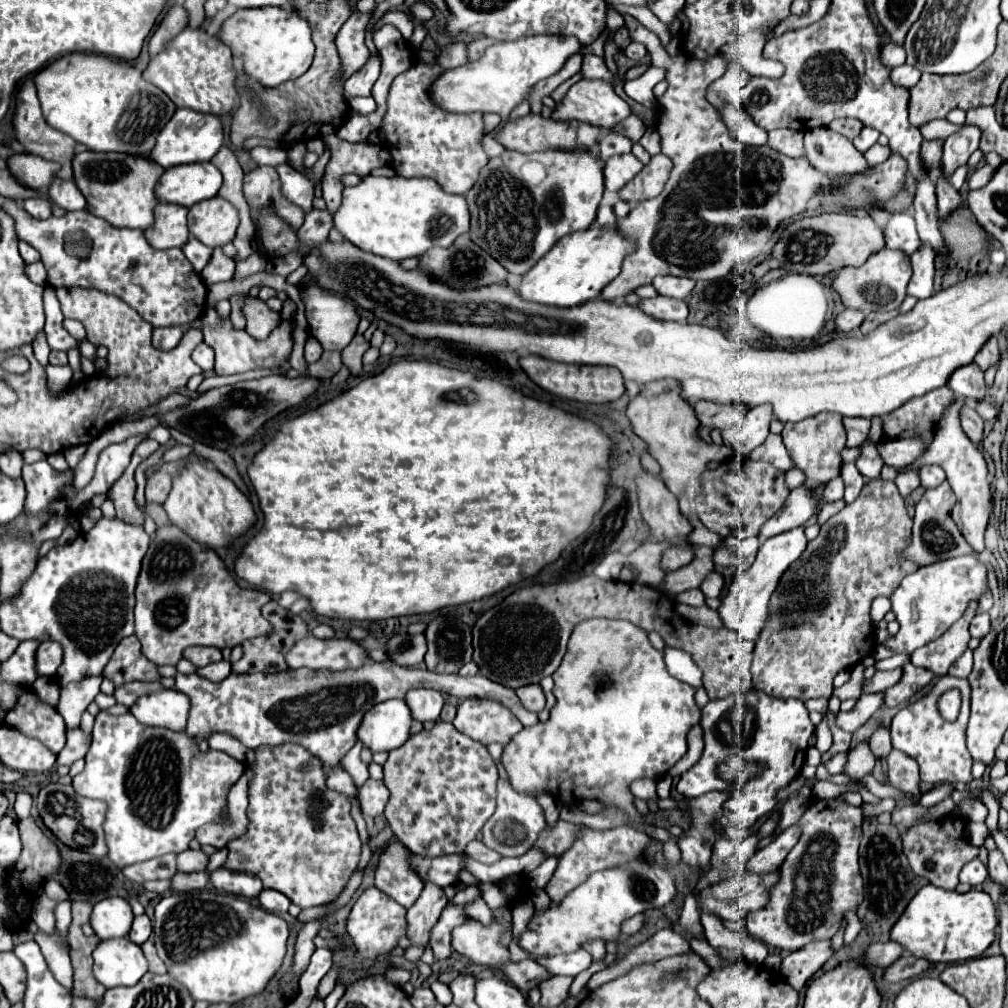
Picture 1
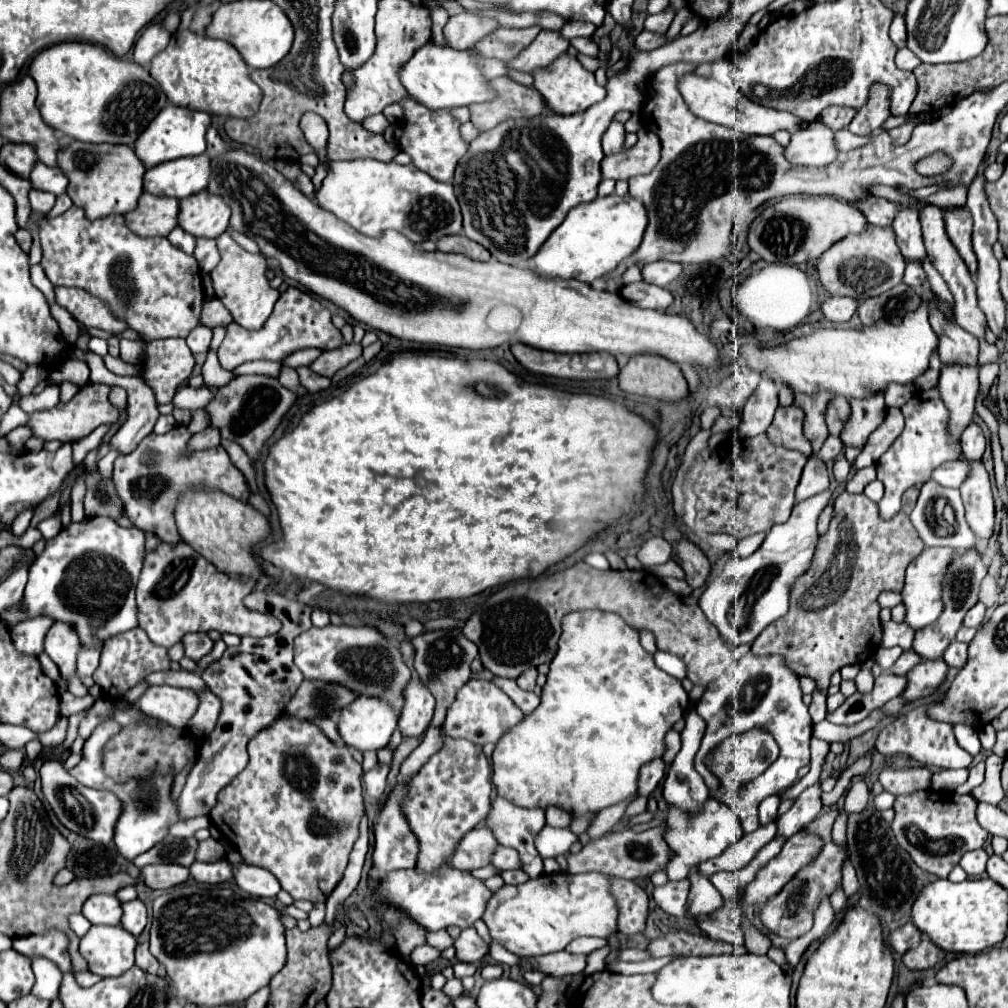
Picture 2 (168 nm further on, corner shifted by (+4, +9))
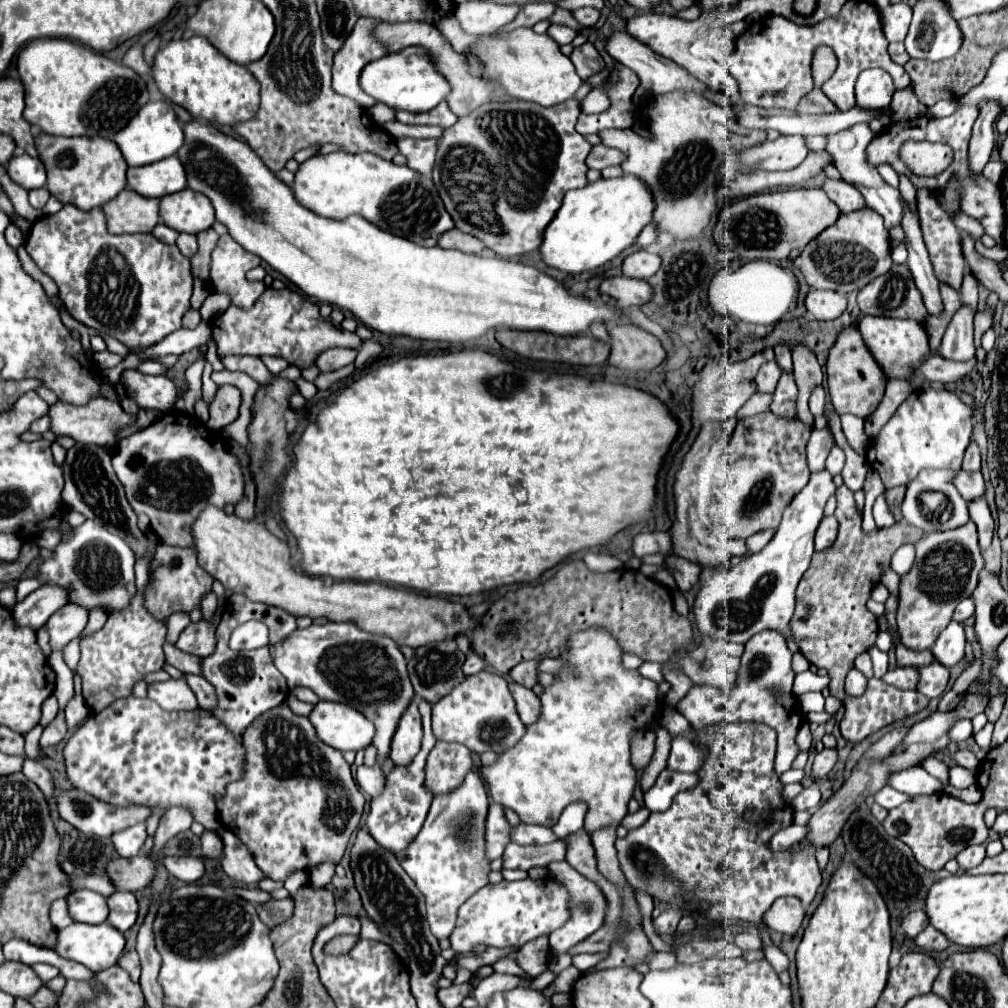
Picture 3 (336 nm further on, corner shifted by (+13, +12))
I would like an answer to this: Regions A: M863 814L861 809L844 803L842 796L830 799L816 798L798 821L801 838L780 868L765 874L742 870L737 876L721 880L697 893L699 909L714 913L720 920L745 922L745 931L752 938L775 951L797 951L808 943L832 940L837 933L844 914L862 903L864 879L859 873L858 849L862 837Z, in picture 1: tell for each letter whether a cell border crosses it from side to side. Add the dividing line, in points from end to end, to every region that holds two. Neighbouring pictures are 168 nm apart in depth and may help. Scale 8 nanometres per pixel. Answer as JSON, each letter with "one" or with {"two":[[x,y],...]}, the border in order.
{"A":{"two":[[780,868],[779,878],[770,890],[768,901],[761,908],[753,910],[745,921]]}}

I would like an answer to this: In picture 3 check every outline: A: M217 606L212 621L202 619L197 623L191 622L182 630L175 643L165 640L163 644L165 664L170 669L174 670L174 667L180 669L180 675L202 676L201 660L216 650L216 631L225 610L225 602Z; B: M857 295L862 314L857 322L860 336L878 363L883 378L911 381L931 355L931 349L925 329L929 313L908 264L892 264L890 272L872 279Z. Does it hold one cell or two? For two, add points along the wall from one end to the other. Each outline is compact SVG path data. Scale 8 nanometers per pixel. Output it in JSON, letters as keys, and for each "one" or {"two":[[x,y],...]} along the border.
{"A":{"two":[[174,644],[182,650],[197,654],[202,658]]},"B":{"two":[[862,315],[873,314],[881,317],[914,318],[917,321],[924,322]]}}

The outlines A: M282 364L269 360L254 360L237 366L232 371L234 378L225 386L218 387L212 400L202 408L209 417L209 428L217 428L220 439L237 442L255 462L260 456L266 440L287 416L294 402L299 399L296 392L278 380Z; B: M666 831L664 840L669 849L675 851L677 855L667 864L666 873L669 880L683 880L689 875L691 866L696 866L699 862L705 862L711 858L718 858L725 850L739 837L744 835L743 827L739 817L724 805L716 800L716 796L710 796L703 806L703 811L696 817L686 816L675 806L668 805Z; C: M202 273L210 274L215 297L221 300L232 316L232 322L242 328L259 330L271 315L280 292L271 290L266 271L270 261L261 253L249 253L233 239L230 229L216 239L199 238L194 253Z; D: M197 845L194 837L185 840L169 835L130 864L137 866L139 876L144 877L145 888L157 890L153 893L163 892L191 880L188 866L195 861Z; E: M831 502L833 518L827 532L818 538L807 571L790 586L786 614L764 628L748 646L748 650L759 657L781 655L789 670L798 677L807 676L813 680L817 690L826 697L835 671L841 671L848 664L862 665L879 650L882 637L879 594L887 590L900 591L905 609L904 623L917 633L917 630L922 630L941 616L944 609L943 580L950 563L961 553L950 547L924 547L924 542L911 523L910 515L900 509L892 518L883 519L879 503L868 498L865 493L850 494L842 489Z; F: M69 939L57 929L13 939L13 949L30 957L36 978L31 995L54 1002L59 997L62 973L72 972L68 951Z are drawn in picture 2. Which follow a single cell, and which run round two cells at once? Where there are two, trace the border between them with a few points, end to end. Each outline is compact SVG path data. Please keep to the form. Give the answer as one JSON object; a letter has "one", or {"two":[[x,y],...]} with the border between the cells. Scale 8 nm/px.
{"A":{"two":[[234,377],[246,373],[262,372],[277,377]]},"B":"one","C":{"two":[[216,239],[220,259],[210,273]]},"D":{"two":[[187,867],[177,863],[159,862],[145,865],[138,872]]},"E":{"two":[[924,547],[906,566],[900,591]]},"F":{"two":[[30,957],[47,957],[62,972]]}}

